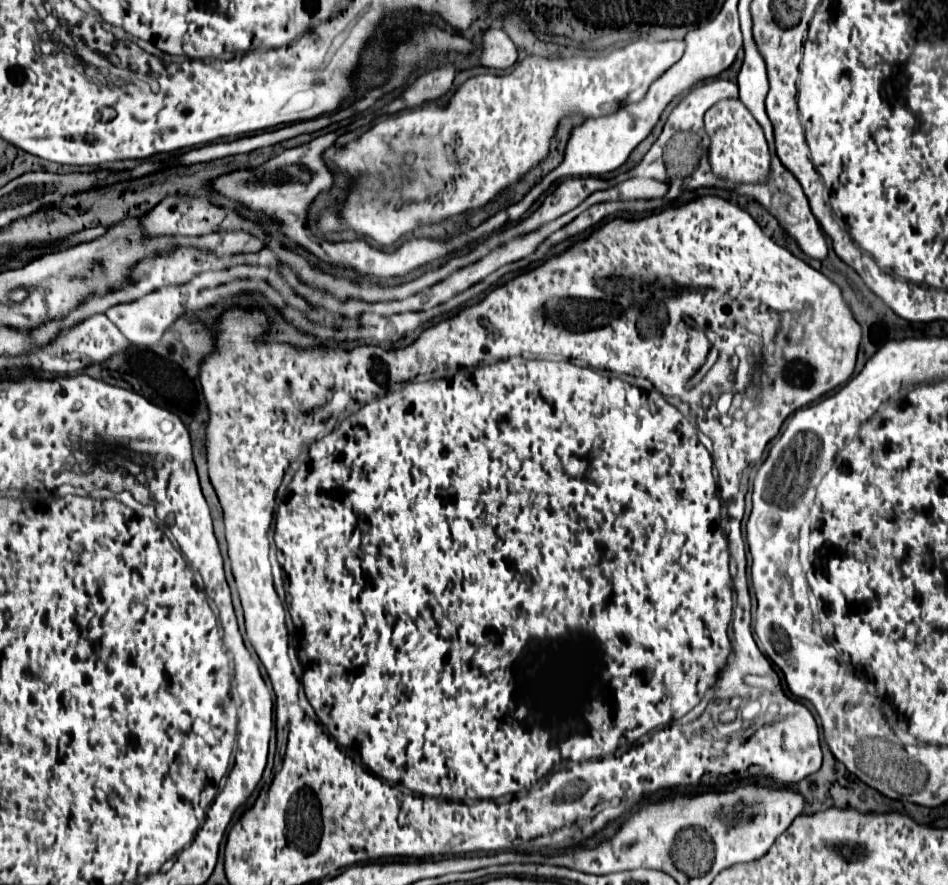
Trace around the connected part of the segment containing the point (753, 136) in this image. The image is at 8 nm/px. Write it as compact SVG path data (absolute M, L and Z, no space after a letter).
M723 100L709 108L705 114L705 132L711 140L711 172L717 178L729 180L733 184L759 184L759 180L767 180L767 176L771 176L771 154L763 130L739 100Z

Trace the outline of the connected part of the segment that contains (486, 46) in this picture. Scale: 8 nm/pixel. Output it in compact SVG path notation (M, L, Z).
M487 30L481 40L479 62L487 68L505 70L517 62L517 50L503 30Z

